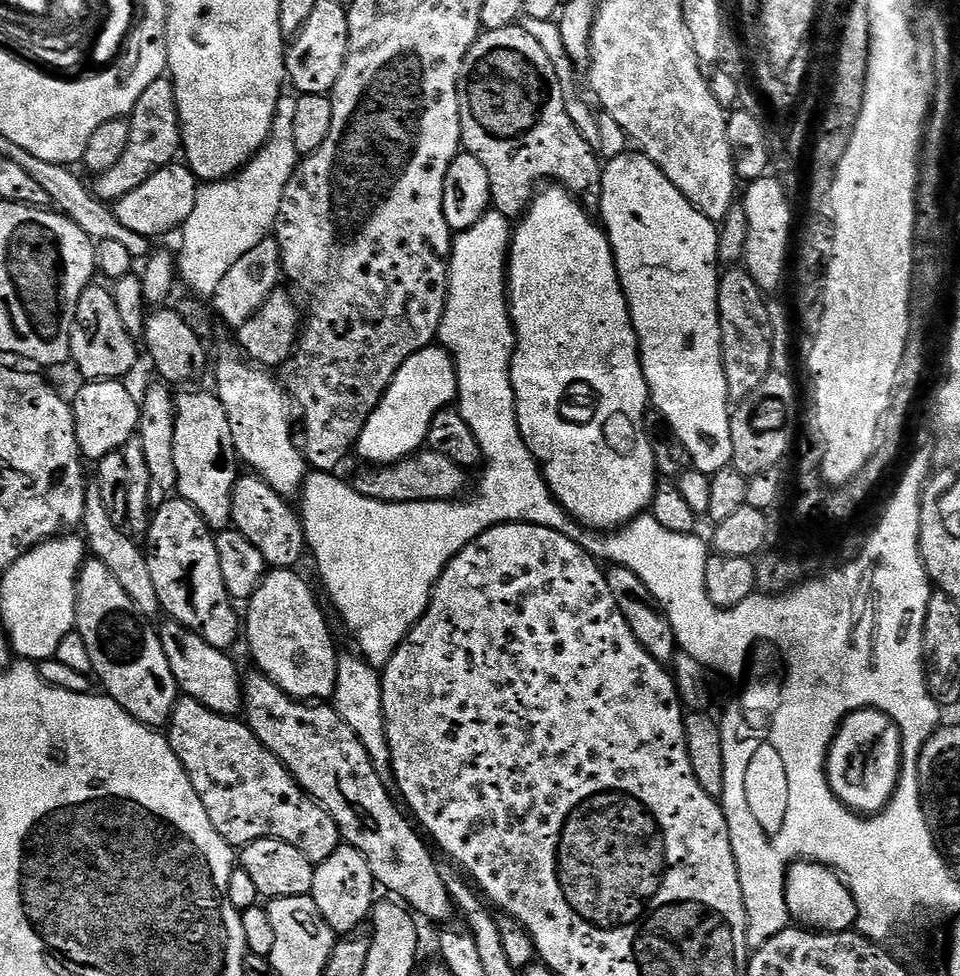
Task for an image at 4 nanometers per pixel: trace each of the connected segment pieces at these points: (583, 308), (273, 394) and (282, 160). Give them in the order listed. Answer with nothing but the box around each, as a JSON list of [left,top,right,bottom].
[[508,186,658,530],[215,356,310,498],[178,95,302,298]]

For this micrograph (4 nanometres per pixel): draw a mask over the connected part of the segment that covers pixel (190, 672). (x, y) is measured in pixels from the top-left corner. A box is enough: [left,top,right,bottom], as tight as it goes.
[158,618,244,718]

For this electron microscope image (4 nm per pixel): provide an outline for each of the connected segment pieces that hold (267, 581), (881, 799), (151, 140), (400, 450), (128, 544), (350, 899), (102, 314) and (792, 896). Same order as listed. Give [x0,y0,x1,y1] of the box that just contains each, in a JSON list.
[[246,568,338,702],[828,708,902,814],[94,78,181,202],[355,346,457,466],[82,482,161,618],[311,843,378,934],[71,286,137,381],[784,858,858,932]]

